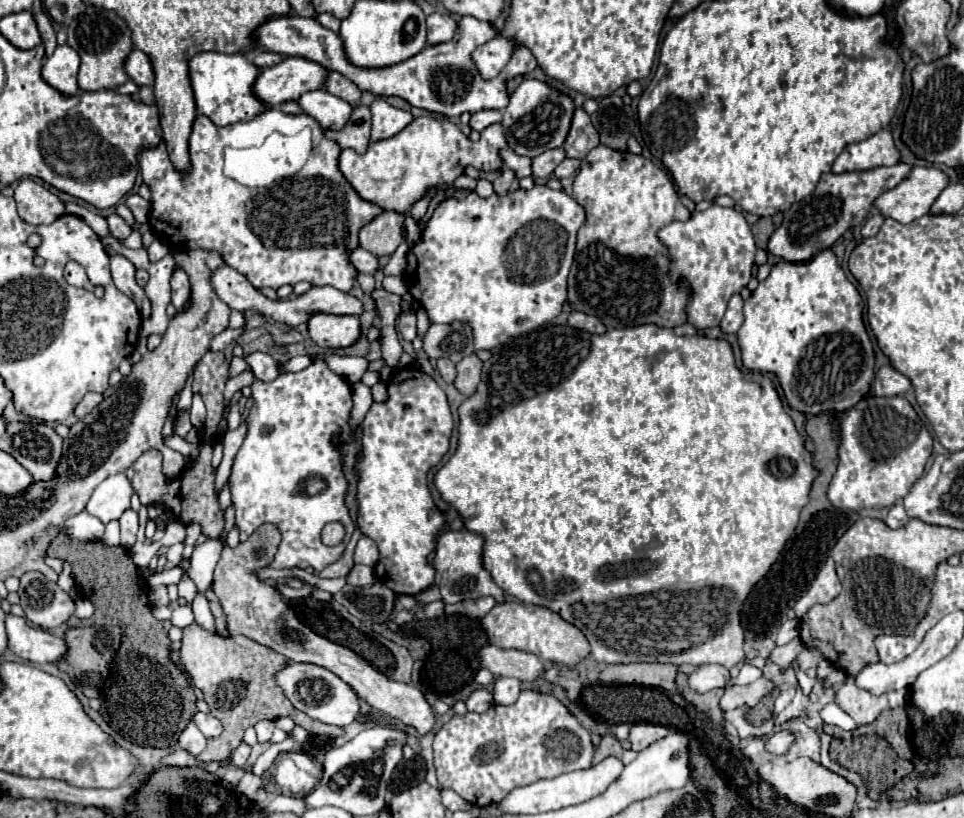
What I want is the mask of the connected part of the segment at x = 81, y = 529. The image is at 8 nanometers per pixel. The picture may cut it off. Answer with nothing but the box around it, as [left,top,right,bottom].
[63,511,103,541]

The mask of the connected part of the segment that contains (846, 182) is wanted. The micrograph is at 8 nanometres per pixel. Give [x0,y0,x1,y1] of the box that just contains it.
[769,163,911,263]

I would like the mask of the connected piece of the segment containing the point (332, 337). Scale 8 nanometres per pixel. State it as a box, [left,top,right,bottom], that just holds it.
[307,313,361,349]

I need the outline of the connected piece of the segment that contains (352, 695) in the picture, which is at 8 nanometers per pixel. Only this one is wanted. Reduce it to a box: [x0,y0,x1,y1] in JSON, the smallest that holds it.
[275,661,359,727]

